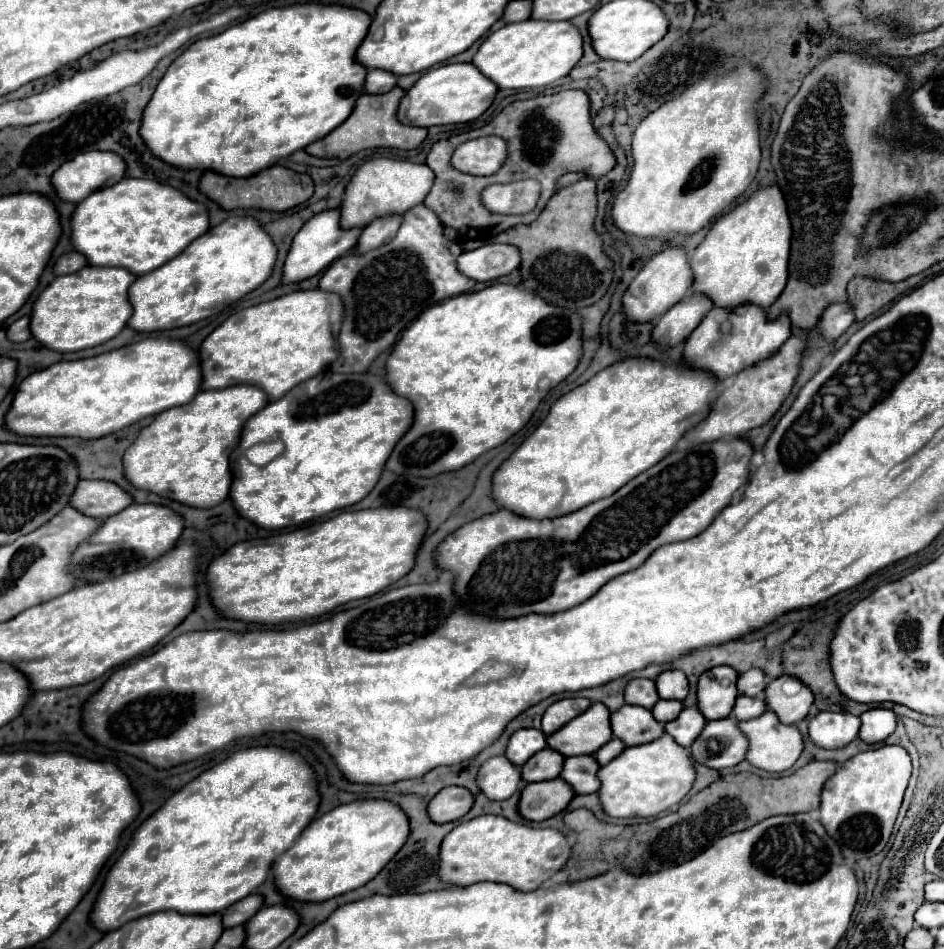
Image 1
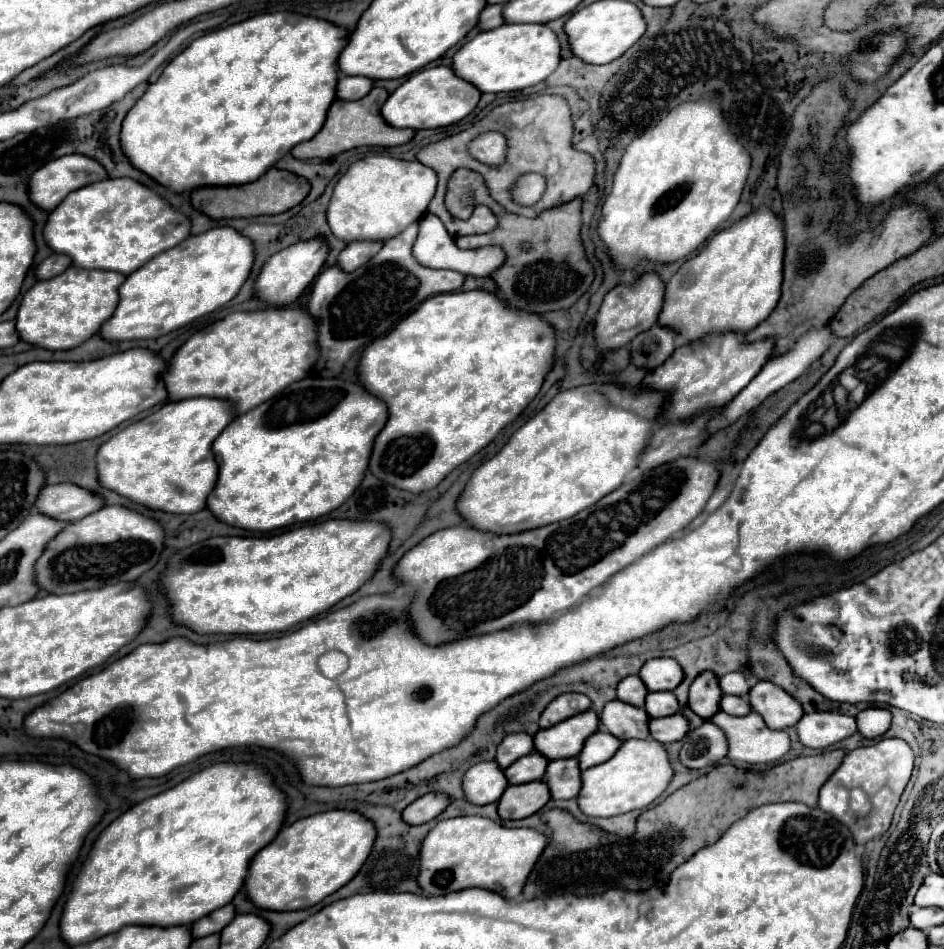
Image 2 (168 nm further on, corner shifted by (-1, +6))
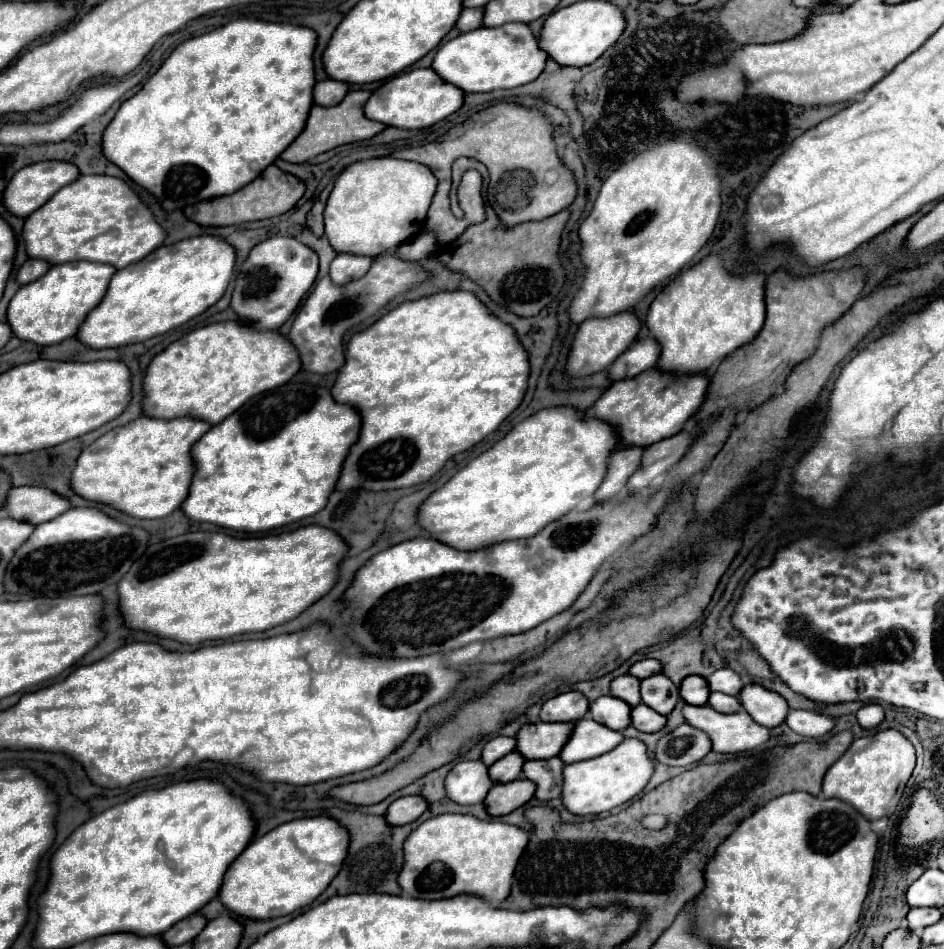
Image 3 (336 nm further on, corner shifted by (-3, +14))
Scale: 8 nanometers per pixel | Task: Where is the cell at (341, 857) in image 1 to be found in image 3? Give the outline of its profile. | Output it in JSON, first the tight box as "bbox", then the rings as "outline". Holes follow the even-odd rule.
{"bbox":[220,816,348,918],"outline":[[[330,816],[290,820],[270,830],[268,834],[254,838],[248,844],[248,848],[228,868],[224,884],[220,888],[220,898],[226,908],[244,918],[278,918],[292,914],[294,910],[308,906],[328,888],[328,884],[336,878],[336,872],[340,872],[340,864],[344,862],[344,852],[348,852],[348,832],[340,828],[338,820]]]}

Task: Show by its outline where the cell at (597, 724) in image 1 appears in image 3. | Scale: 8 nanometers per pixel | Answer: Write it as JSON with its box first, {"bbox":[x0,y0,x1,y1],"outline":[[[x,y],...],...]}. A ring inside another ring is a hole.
{"bbox":[516,722,574,760],"outline":[[[536,722],[536,724],[524,724],[520,732],[516,734],[518,750],[528,760],[544,760],[558,756],[562,752],[562,746],[572,736],[574,724],[548,724],[548,722]]]}

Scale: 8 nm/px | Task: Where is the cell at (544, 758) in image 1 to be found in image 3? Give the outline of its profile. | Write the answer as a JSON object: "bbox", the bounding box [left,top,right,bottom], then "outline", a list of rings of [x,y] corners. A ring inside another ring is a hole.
{"bbox":[490,752,524,782],"outline":[[[512,752],[498,762],[490,766],[490,778],[494,782],[512,782],[522,776],[522,766],[524,766],[524,756],[520,752]]]}

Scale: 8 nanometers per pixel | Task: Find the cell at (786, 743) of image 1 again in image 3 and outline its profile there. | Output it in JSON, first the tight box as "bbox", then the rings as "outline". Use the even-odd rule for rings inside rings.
{"bbox":[684,704,770,754],"outline":[[[710,704],[684,706],[686,722],[704,730],[712,738],[712,750],[722,754],[738,754],[754,750],[770,740],[770,730],[760,726],[748,716],[746,710],[734,714],[720,714]]]}

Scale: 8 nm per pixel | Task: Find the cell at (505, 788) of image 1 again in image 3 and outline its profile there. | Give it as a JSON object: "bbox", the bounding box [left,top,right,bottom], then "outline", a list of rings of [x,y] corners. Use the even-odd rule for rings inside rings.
{"bbox":[446,760,494,804],"outline":[[[460,760],[446,776],[448,798],[458,804],[478,804],[494,786],[482,760]]]}

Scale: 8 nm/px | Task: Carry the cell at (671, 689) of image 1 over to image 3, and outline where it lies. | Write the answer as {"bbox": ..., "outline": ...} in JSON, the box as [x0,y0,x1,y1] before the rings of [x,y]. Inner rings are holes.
{"bbox":[630,658,664,680],"outline":[[[644,658],[630,668],[630,674],[640,678],[640,680],[644,680],[648,676],[654,676],[654,674],[662,674],[662,672],[664,672],[664,666],[660,666],[658,660],[654,660],[654,658]]]}

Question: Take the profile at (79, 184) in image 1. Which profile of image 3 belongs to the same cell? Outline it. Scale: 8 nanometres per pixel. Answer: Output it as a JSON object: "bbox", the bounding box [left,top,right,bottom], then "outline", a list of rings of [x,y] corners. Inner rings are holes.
{"bbox":[4,160,80,218],"outline":[[[44,160],[44,162],[24,166],[20,172],[16,172],[16,176],[6,186],[4,204],[12,214],[24,218],[28,216],[28,212],[34,212],[36,208],[40,208],[44,200],[50,200],[52,194],[56,194],[64,184],[70,184],[72,180],[76,180],[76,176],[80,176],[78,166],[66,160]]]}

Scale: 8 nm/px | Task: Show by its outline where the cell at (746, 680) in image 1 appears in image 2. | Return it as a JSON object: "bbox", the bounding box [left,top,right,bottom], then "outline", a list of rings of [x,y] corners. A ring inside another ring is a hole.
{"bbox":[718,672,750,698],"outline":[[[742,672],[726,674],[726,676],[722,676],[718,680],[718,684],[720,684],[722,694],[732,694],[732,696],[740,696],[740,698],[748,696],[748,690],[750,690],[750,686],[748,686],[748,682],[746,682]]]}

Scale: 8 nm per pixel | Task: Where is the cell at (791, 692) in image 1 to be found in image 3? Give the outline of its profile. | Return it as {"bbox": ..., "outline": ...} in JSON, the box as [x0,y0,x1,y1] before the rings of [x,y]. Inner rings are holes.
{"bbox":[740,684,788,728],"outline":[[[748,684],[740,692],[744,710],[762,726],[776,728],[784,722],[788,714],[788,702],[776,692],[768,692],[768,688],[760,688],[760,684]]]}

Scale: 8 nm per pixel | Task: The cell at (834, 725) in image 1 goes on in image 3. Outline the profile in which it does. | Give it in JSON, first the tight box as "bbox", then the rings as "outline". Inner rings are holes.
{"bbox":[786,710,836,738],"outline":[[[790,710],[790,714],[786,716],[786,724],[800,736],[818,738],[828,734],[834,728],[836,720],[814,710]]]}

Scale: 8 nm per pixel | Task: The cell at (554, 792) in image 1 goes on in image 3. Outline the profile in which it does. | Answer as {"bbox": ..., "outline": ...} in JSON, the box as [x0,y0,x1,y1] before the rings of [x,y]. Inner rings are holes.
{"bbox":[484,778,536,816],"outline":[[[526,778],[512,780],[508,784],[494,784],[484,804],[490,816],[504,816],[504,814],[518,810],[528,800],[532,800],[534,792],[536,792],[536,784],[532,784]]]}

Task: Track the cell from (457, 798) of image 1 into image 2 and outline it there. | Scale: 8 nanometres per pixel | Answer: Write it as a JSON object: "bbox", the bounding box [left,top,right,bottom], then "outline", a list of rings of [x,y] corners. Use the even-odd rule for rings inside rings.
{"bbox":[402,792,448,826],"outline":[[[438,792],[426,794],[402,810],[402,820],[412,826],[424,824],[424,822],[430,822],[432,818],[436,818],[446,806],[448,806],[446,794],[438,794]]]}

